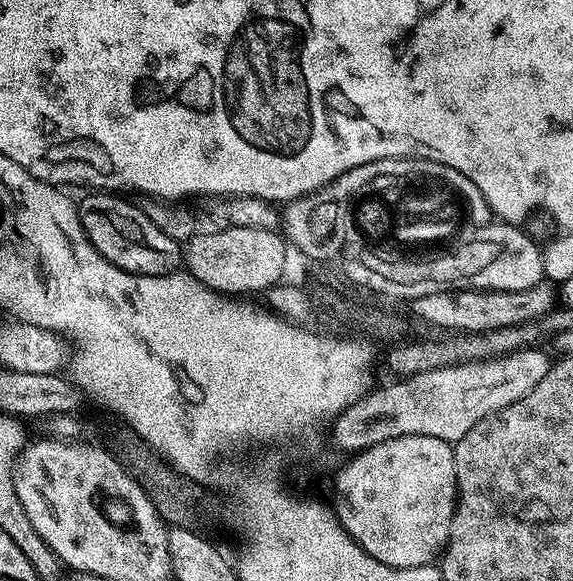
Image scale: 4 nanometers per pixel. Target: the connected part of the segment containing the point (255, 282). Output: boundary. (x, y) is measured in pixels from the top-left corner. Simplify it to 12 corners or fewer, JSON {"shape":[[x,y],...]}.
{"shape":[[232,227],[185,242],[184,265],[220,295],[285,278],[281,232]]}

